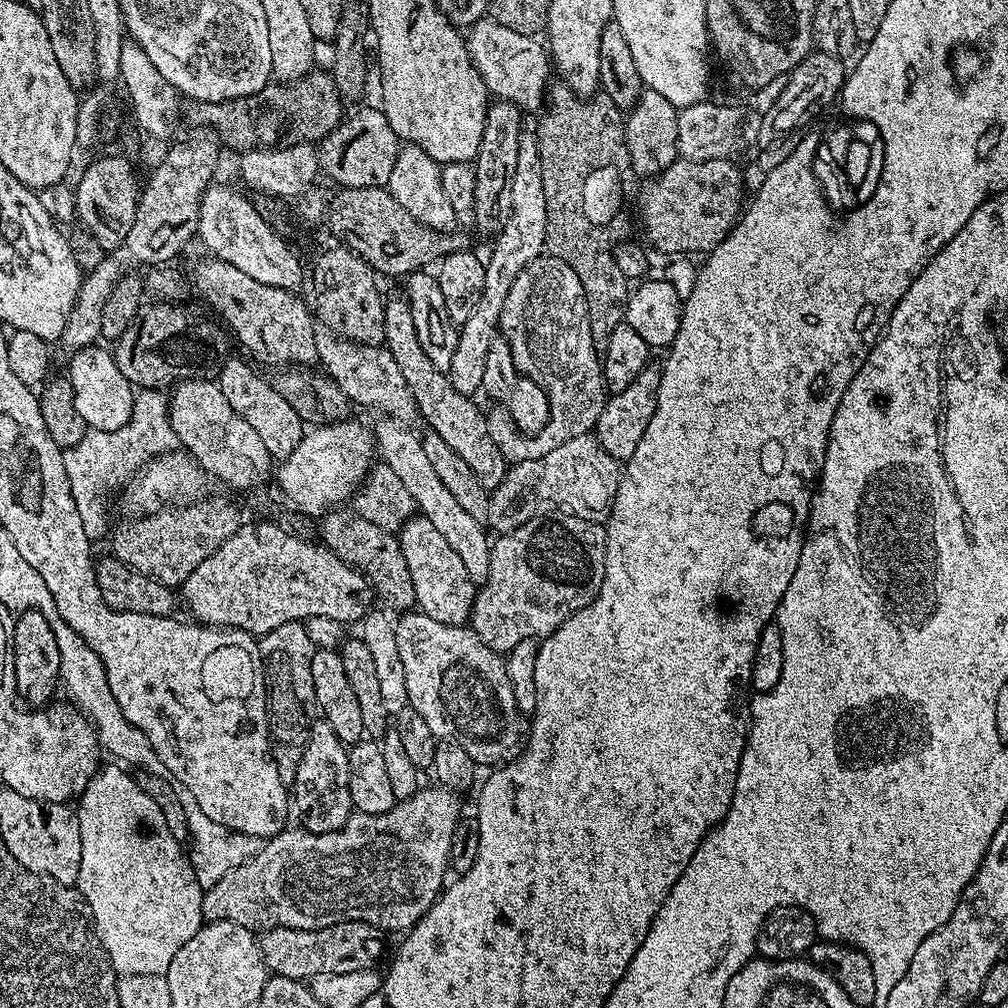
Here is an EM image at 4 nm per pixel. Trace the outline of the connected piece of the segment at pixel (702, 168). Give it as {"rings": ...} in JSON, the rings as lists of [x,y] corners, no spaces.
{"rings":[[[678,158],[669,166],[664,172],[661,172],[659,176],[651,177],[647,181],[648,184],[644,188],[644,193],[640,196],[640,224],[644,227],[644,236],[657,248],[660,252],[668,252],[667,254],[693,254],[692,252],[701,252],[701,254],[707,254],[712,251],[713,248],[718,247],[722,241],[727,238],[732,232],[733,226],[742,215],[742,209],[746,204],[746,191],[744,189],[743,174],[739,167],[735,168],[731,164],[731,159],[712,160],[712,161],[689,161]]]}

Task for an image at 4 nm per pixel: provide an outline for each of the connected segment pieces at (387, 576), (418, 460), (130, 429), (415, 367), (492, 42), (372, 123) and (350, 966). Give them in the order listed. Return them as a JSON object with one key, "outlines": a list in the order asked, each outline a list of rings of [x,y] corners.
{"outlines":[[[[341,506],[324,513],[320,526],[321,543],[352,568],[356,568],[375,588],[414,588],[410,568],[403,557],[399,537],[383,530],[355,512],[352,506]]],[[[380,418],[380,421],[374,424],[374,444],[378,449],[379,459],[402,478],[403,485],[410,490],[410,495],[414,498],[419,515],[426,517],[441,532],[442,538],[450,542],[450,547],[458,553],[458,558],[462,558],[462,563],[466,565],[466,574],[470,574],[473,582],[480,586],[485,582],[490,570],[492,550],[489,533],[485,525],[470,518],[470,514],[462,510],[462,506],[453,498],[450,490],[442,486],[434,466],[430,466],[429,460],[426,459],[423,439],[419,435],[415,436],[412,431],[411,427],[399,424],[396,420]]],[[[137,391],[132,416],[124,426],[109,432],[91,429],[82,438],[82,442],[78,442],[78,446],[63,449],[66,478],[70,478],[70,492],[74,494],[74,506],[78,506],[78,518],[82,518],[82,526],[86,530],[88,540],[99,542],[109,533],[108,520],[104,517],[104,499],[107,498],[108,492],[114,491],[115,488],[123,489],[151,460],[155,460],[158,456],[165,456],[167,452],[177,447],[178,441],[171,425],[168,406],[169,397],[163,391]]],[[[389,299],[385,303],[384,344],[390,350],[390,354],[394,354],[394,362],[398,362],[398,370],[402,370],[403,376],[406,377],[406,386],[410,386],[416,399],[419,415],[428,423],[427,427],[436,432],[438,438],[442,438],[442,442],[446,442],[446,446],[450,446],[450,450],[454,450],[454,454],[458,454],[458,458],[462,458],[462,462],[466,462],[466,466],[470,466],[470,470],[474,470],[474,478],[478,478],[478,482],[482,482],[484,488],[489,490],[497,488],[502,482],[502,478],[508,473],[510,464],[504,459],[502,450],[498,450],[498,446],[494,446],[494,438],[490,438],[490,426],[485,409],[480,409],[472,396],[458,391],[451,379],[445,373],[440,372],[438,366],[434,366],[434,362],[430,362],[430,358],[426,358],[426,350],[422,350],[422,346],[418,342],[418,334],[414,334],[414,314],[407,299]]],[[[483,18],[471,26],[466,39],[470,58],[476,63],[482,82],[486,82],[489,93],[496,100],[511,100],[525,113],[536,114],[545,107],[550,87],[550,56],[537,37],[518,34],[518,30],[510,30],[497,20]]],[[[357,108],[353,116],[351,113],[341,120],[331,134],[319,141],[320,171],[340,188],[382,188],[388,183],[390,170],[394,170],[402,141],[394,134],[394,126],[390,126],[383,110]]],[[[347,920],[318,930],[270,928],[259,937],[258,943],[260,957],[269,973],[308,982],[317,976],[350,974],[376,966],[384,952],[383,938],[381,929],[357,920]]]]}

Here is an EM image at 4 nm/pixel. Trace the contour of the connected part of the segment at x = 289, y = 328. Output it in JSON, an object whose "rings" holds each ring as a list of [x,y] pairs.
{"rings":[[[215,258],[207,259],[200,260],[193,266],[192,284],[196,287],[197,294],[222,319],[228,320],[237,342],[253,356],[251,359],[257,365],[312,366],[317,363],[318,328],[309,305],[307,303],[304,305],[296,297],[295,291],[254,282],[250,274],[242,274],[242,270],[238,270],[238,266],[230,266],[230,262],[222,262]]]}

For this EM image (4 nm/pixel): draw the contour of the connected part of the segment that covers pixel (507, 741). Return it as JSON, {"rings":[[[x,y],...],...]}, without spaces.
{"rings":[[[419,610],[405,611],[399,618],[401,618],[401,620],[398,620],[396,624],[398,654],[402,658],[402,670],[406,670],[406,694],[408,695],[410,707],[414,710],[418,710],[418,714],[422,714],[422,719],[425,720],[426,726],[430,726],[430,730],[437,738],[442,740],[456,740],[458,746],[465,748],[466,754],[470,754],[470,758],[474,758],[474,762],[477,766],[484,766],[484,764],[496,766],[501,762],[516,759],[526,747],[526,720],[514,698],[510,674],[506,674],[505,657],[501,655],[501,653],[491,649],[490,646],[483,644],[475,632],[472,631],[471,627],[461,626],[459,624],[439,624],[438,622],[434,622],[434,618],[430,618]]]}

